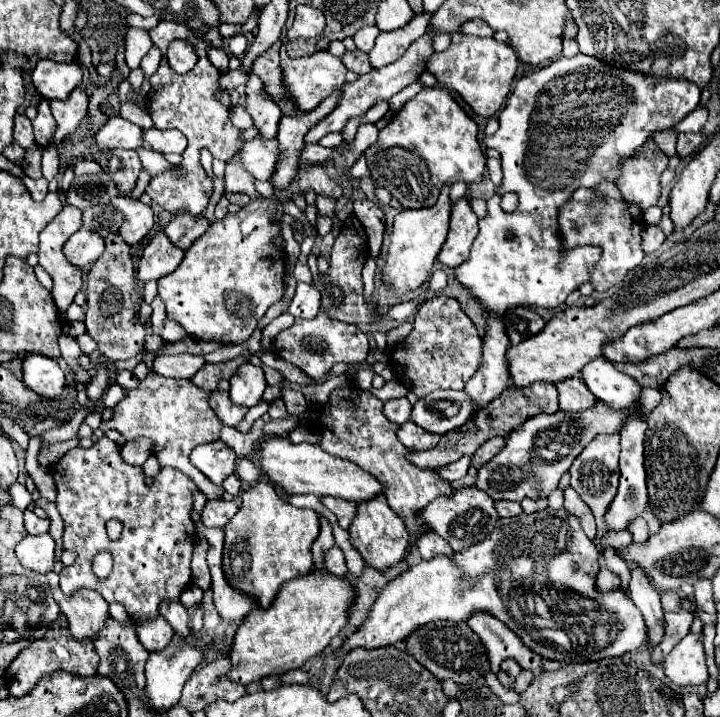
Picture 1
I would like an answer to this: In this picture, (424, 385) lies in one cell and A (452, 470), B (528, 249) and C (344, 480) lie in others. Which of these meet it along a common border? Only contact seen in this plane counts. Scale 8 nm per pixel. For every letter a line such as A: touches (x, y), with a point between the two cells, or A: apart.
A: apart
B: touches (479, 365)
C: apart

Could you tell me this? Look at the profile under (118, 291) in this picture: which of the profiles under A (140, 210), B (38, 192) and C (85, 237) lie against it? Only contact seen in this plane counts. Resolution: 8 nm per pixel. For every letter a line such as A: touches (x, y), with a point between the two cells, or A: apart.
A: touches (123, 240)
B: apart
C: touches (100, 254)

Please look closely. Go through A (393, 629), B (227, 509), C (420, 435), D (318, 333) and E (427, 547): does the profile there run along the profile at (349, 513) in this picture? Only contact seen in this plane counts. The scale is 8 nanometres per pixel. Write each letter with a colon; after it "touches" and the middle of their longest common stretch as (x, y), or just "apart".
A: apart
B: apart
C: apart
D: apart
E: apart

